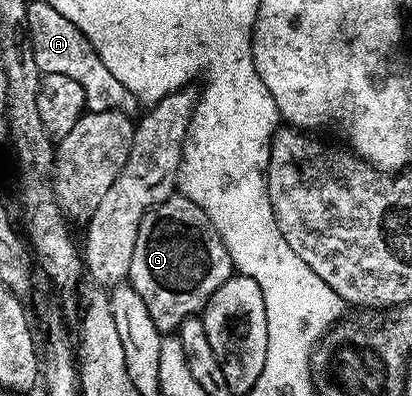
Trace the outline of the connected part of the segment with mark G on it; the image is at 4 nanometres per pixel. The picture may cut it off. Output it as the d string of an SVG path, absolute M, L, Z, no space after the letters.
M173 194L144 217L134 258L130 258L127 283L146 302L161 334L175 333L183 320L203 313L214 290L232 275L232 259L218 230L214 230L210 218L190 198Z

